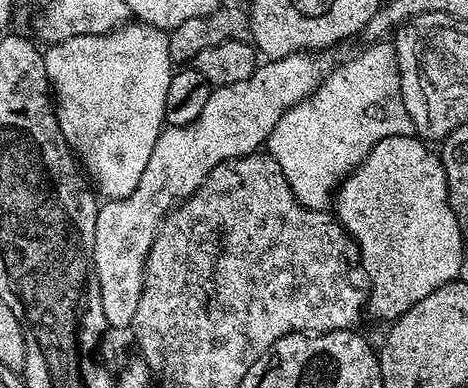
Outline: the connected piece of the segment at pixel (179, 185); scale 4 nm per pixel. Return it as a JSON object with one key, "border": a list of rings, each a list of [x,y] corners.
{"border":[[[295,51],[293,55],[283,59],[263,62],[254,68],[251,75],[244,77],[244,81],[236,81],[236,85],[214,87],[204,104],[204,109],[195,120],[182,127],[167,126],[162,130],[152,149],[152,157],[148,157],[148,165],[144,169],[144,177],[140,177],[138,188],[128,197],[111,199],[99,206],[94,238],[94,268],[98,274],[98,284],[102,286],[104,317],[111,328],[129,328],[133,324],[136,305],[140,303],[142,296],[146,258],[168,212],[189,199],[218,163],[223,163],[226,159],[239,159],[245,155],[255,154],[265,144],[276,121],[280,121],[283,113],[301,99],[308,98],[326,80],[326,76],[332,70],[330,57],[326,53]]]}

